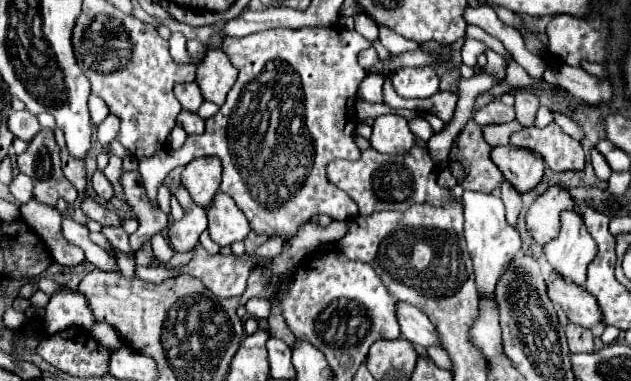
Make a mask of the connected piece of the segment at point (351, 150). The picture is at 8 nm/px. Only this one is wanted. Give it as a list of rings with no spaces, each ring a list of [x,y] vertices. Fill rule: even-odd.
[[[328,27],[328,29],[268,29],[268,31],[260,31],[260,33],[252,33],[252,35],[246,35],[246,37],[226,37],[222,41],[222,51],[230,57],[232,65],[238,69],[238,79],[236,83],[232,85],[224,105],[220,107],[220,111],[206,119],[206,131],[202,135],[190,135],[186,139],[186,143],[174,151],[174,149],[162,149],[160,153],[156,153],[156,157],[146,157],[144,161],[140,161],[140,177],[142,177],[142,185],[146,189],[146,197],[150,199],[152,205],[156,205],[156,195],[158,195],[158,189],[160,185],[164,183],[164,177],[178,165],[186,165],[190,163],[192,159],[198,159],[198,157],[204,157],[204,155],[214,155],[222,161],[222,185],[220,185],[220,191],[228,193],[236,205],[240,207],[240,211],[246,215],[250,227],[258,233],[258,235],[266,235],[266,237],[274,237],[274,235],[288,235],[288,237],[294,237],[298,227],[304,225],[306,221],[310,221],[314,215],[330,215],[332,219],[338,219],[338,221],[350,221],[352,217],[358,215],[358,205],[352,201],[352,197],[348,193],[344,193],[342,189],[336,189],[334,185],[328,183],[326,179],[326,165],[328,161],[332,159],[350,159],[350,161],[356,161],[360,157],[360,149],[358,145],[354,143],[354,131],[356,131],[356,123],[358,123],[358,117],[356,117],[356,111],[354,111],[354,103],[356,103],[356,89],[358,89],[358,83],[364,79],[364,69],[360,67],[358,63],[358,53],[368,49],[370,47],[370,41],[364,39],[360,33],[356,31],[346,31],[342,27]]]

